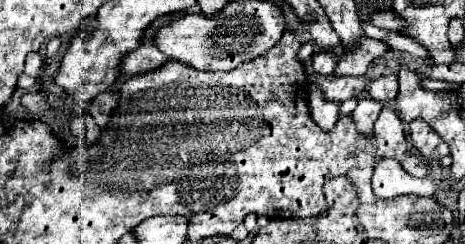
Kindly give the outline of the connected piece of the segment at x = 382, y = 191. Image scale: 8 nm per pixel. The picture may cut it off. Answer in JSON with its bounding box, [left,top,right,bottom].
[372,159,436,199]

